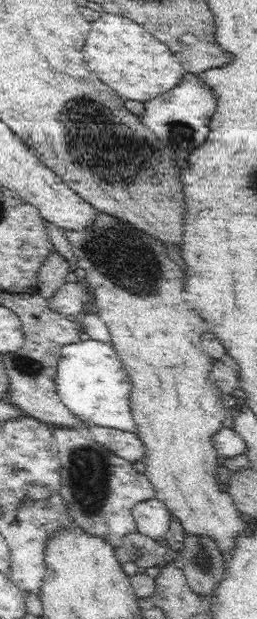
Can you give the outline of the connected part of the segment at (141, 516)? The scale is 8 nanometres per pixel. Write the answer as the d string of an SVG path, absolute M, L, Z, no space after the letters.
M158 498L138 503L134 507L134 516L139 532L147 537L160 540L170 534L173 517Z

